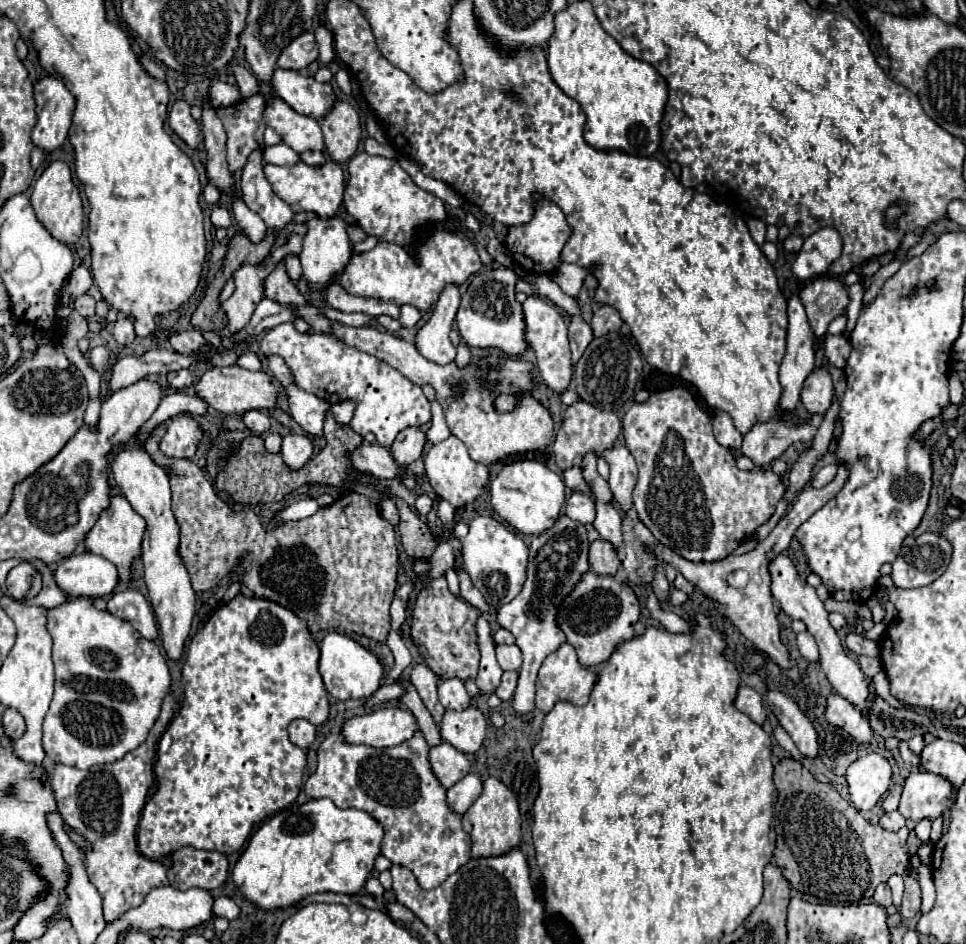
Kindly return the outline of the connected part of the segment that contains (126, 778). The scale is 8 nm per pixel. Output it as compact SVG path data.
M169 693L163 701L159 719L149 731L147 741L125 753L123 759L107 765L95 765L85 771L57 763L57 769L53 769L51 775L53 795L57 793L57 807L65 823L89 843L89 849L85 851L85 865L91 883L103 897L103 913L107 923L119 919L125 911L139 907L153 887L163 887L169 883L165 865L161 861L147 859L137 851L135 831L147 801L149 787L153 785L153 759L157 743L173 719L173 713L175 701Z

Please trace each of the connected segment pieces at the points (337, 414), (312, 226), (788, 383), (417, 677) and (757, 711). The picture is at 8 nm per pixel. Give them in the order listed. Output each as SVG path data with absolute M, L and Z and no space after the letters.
M340 401L331 405L331 412L340 425L350 423L356 404L353 401Z
M339 215L331 219L319 219L319 217L311 219L307 223L307 233L303 237L303 251L299 255L307 285L313 291L321 291L321 287L325 287L325 283L329 283L329 279L333 279L333 275L337 275L337 271L341 271L341 267L347 265L351 253L353 251L347 237L347 223Z
M795 295L789 297L789 301L787 301L787 317L789 317L787 353L781 363L779 381L783 385L781 407L791 411L799 403L799 393L801 393L805 377L815 367L815 351L813 351L815 335L807 321L805 307L801 305L799 297L795 297Z
M419 663L419 665L413 667L411 683L415 685L421 701L425 703L425 707L433 715L435 723L439 723L443 719L445 709L443 709L443 705L437 699L437 677L435 677L435 673L425 663Z
M741 685L737 689L737 695L733 699L735 709L739 709L741 713L745 713L751 721L755 721L757 725L763 725L765 721L765 707L763 707L763 699L761 695L747 685Z

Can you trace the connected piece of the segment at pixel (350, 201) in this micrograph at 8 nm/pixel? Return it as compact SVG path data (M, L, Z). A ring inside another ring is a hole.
M357 153L349 161L345 207L347 213L353 215L353 219L363 227L367 235L373 235L381 241L397 243L401 247L411 243L411 237L417 227L431 221L443 221L447 217L445 203L417 187L413 179L399 167L397 161L373 157L367 153Z

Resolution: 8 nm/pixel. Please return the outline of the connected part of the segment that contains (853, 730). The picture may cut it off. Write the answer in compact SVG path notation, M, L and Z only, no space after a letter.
M831 693L827 697L827 721L831 725L845 729L859 745L869 745L873 739L873 731L867 719L861 713L857 713L857 709L837 693Z

